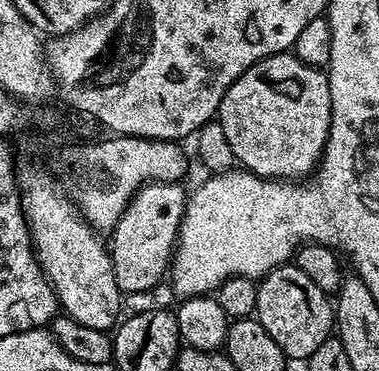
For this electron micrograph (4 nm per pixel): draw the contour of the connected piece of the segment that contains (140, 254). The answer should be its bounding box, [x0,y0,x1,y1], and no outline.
[108,182,188,296]

